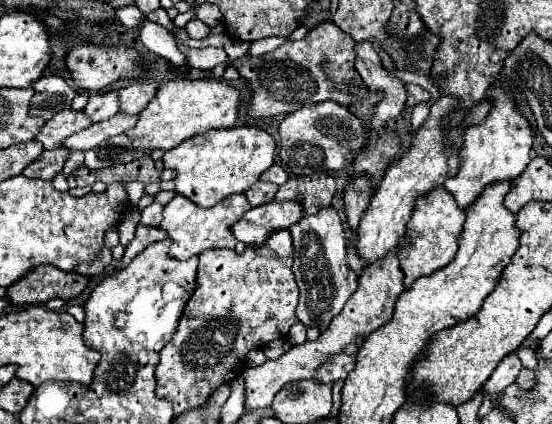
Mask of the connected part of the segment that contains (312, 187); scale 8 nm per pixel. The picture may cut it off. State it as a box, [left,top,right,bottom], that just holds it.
[275,172,335,214]

